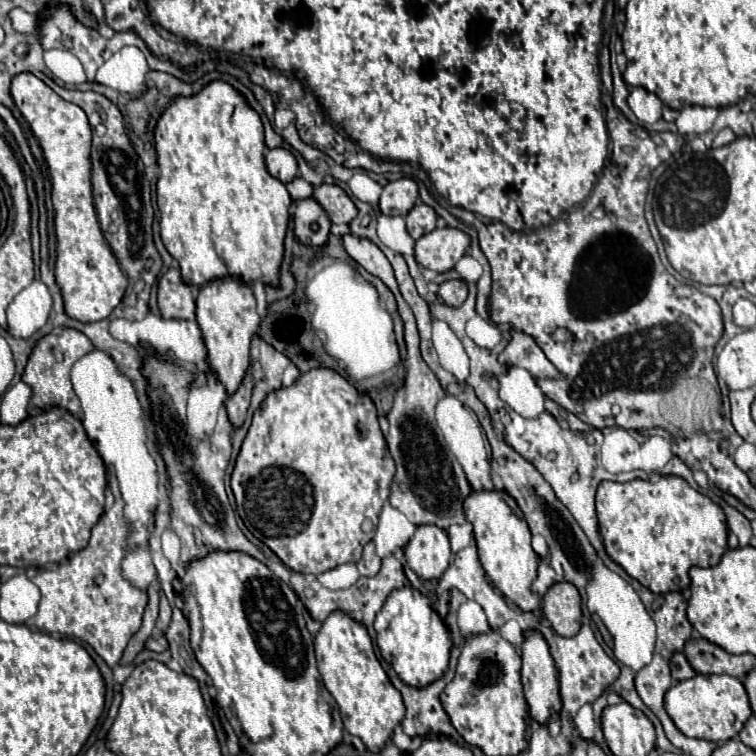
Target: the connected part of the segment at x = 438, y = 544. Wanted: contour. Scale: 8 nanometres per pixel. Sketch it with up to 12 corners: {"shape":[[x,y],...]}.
{"shape":[[417,527],[405,559],[439,579],[451,559],[447,531]]}

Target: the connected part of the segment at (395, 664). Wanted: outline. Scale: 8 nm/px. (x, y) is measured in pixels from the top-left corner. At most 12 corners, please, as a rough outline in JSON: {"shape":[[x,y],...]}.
{"shape":[[393,589],[375,619],[383,659],[425,687],[449,665],[451,637],[431,601]]}

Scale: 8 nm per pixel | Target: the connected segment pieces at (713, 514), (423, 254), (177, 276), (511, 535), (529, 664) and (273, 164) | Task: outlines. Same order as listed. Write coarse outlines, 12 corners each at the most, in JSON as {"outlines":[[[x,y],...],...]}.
{"outlines":[[[681,477],[603,481],[609,557],[653,593],[727,549],[723,509]],[[443,227],[423,235],[415,259],[435,273],[451,271],[471,237]],[[181,271],[159,279],[165,319],[195,319],[195,299]],[[471,491],[463,507],[493,587],[535,611],[539,557],[517,503]],[[541,631],[523,633],[521,673],[531,717],[561,707],[557,669]],[[269,149],[269,173],[283,183],[297,175],[297,161],[289,149]]]}

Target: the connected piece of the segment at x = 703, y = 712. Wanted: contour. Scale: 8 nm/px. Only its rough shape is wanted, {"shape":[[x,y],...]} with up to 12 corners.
{"shape":[[695,675],[667,691],[683,735],[737,737],[751,715],[743,683]]}

